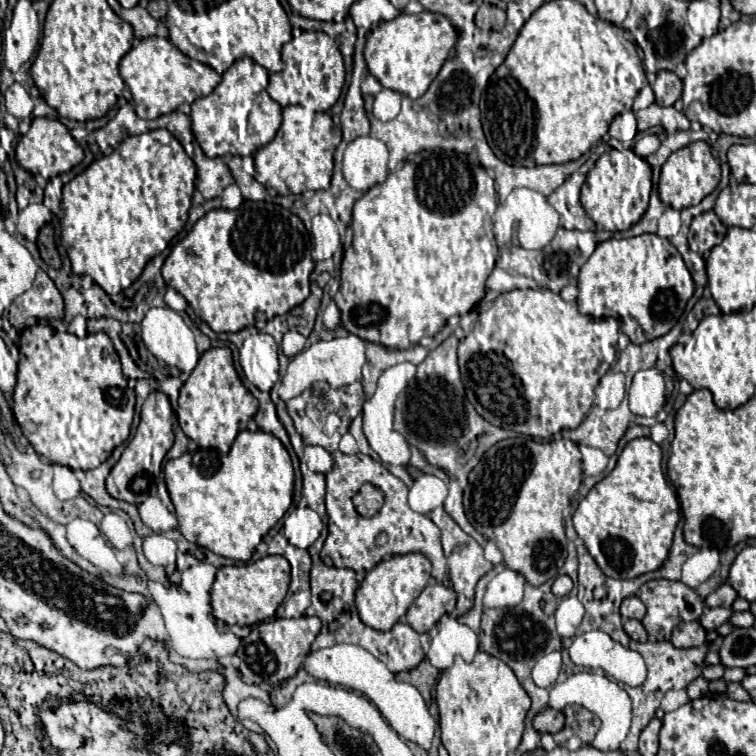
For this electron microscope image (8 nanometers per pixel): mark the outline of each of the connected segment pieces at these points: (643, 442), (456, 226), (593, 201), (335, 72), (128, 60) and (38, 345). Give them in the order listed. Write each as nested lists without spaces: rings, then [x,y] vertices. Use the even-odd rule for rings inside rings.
[[[650,437],[626,443],[610,475],[598,481],[572,515],[574,529],[594,561],[616,579],[632,579],[660,569],[678,525],[678,499],[662,473],[662,451]]]
[[[422,151],[422,153],[408,157],[408,161],[400,167],[400,171],[392,171],[384,183],[374,185],[368,193],[364,193],[354,203],[352,247],[348,247],[344,251],[340,289],[334,297],[334,301],[336,301],[336,305],[342,313],[342,317],[340,317],[342,327],[348,333],[358,335],[364,341],[380,343],[380,345],[392,347],[392,349],[408,349],[408,347],[416,345],[420,341],[420,337],[434,337],[444,327],[448,317],[468,313],[484,297],[486,279],[492,273],[496,257],[498,257],[498,247],[496,247],[496,239],[494,239],[494,233],[492,233],[492,217],[494,217],[496,207],[498,207],[498,199],[496,199],[494,179],[482,167],[470,165],[464,155],[458,155],[458,153],[452,153],[452,151]]]
[[[608,147],[594,169],[588,173],[582,191],[580,203],[586,209],[588,217],[606,231],[626,231],[632,227],[648,209],[648,195],[652,190],[652,168],[634,151],[616,151]]]
[[[300,31],[282,47],[284,69],[270,75],[270,83],[266,87],[268,95],[286,105],[302,105],[310,111],[328,111],[340,97],[344,85],[344,63],[334,39],[330,39],[322,31]]]
[[[162,37],[140,39],[140,43],[122,57],[120,75],[132,93],[134,109],[140,119],[156,119],[164,113],[176,111],[180,103],[194,103],[212,93],[212,89],[222,81],[222,75],[218,75],[210,65],[186,57],[170,43],[170,39]]]
[[[38,323],[22,331],[18,347],[20,365],[18,383],[14,387],[14,417],[36,453],[50,463],[68,465],[74,471],[94,469],[104,463],[114,447],[128,439],[134,417],[134,391],[128,391],[128,379],[122,373],[110,337],[106,333],[88,333],[80,339],[72,333],[56,331],[46,323]]]

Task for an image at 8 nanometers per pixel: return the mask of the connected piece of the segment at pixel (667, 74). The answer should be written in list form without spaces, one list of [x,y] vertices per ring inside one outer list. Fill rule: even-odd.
[[[660,71],[652,89],[654,89],[654,95],[656,95],[656,103],[668,107],[668,105],[674,105],[676,99],[680,99],[682,81],[672,71]]]

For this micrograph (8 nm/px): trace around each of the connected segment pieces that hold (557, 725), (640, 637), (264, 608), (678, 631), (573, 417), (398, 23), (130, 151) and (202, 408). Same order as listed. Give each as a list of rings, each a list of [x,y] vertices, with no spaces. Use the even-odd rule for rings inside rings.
[[[546,707],[534,717],[532,727],[538,733],[558,733],[564,727],[564,715],[562,715],[562,711]]]
[[[628,619],[628,621],[624,621],[624,631],[630,635],[630,639],[634,639],[634,641],[646,641],[648,639],[648,635],[646,635],[646,629],[644,629],[644,625],[638,621],[638,619]]]
[[[266,555],[254,563],[220,567],[212,585],[212,613],[228,625],[254,625],[274,617],[290,583],[290,565],[282,555]]]
[[[700,621],[680,623],[674,629],[670,641],[676,647],[700,647],[706,643],[706,629],[700,625]]]
[[[516,289],[500,295],[486,313],[480,313],[470,335],[472,349],[480,349],[480,353],[504,353],[504,357],[508,357],[512,373],[516,373],[520,385],[524,385],[524,409],[528,409],[528,417],[524,417],[524,435],[548,440],[562,429],[576,429],[582,423],[592,407],[596,381],[600,381],[616,361],[620,325],[614,317],[594,319],[580,315],[576,301],[564,301],[550,289]]]
[[[422,11],[418,15],[400,13],[392,21],[384,21],[376,31],[370,33],[364,59],[372,77],[376,77],[384,87],[398,91],[410,99],[418,99],[426,93],[432,79],[444,65],[450,49],[456,45],[456,29],[444,15]]]
[[[154,129],[128,137],[110,155],[92,161],[62,189],[62,245],[72,261],[72,271],[76,275],[90,275],[108,295],[118,295],[128,289],[128,285],[140,277],[144,265],[162,253],[184,229],[194,193],[194,179],[194,161],[168,129]]]
[[[212,347],[202,353],[196,369],[182,385],[176,415],[182,431],[194,443],[198,443],[200,447],[210,447],[228,453],[232,441],[240,431],[246,429],[246,423],[254,417],[256,409],[258,399],[240,381],[234,369],[232,351],[228,347]]]

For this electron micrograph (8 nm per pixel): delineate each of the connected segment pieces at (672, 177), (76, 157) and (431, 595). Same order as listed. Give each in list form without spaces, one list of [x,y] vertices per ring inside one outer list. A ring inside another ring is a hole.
[[[696,141],[668,157],[668,161],[662,165],[658,193],[660,201],[664,205],[670,205],[672,209],[686,209],[690,205],[698,205],[706,195],[710,195],[716,185],[720,183],[720,165],[714,161],[710,145],[704,141]]]
[[[34,117],[30,131],[18,139],[16,145],[16,161],[30,173],[40,173],[44,179],[56,177],[60,173],[70,171],[84,159],[84,151],[80,143],[70,135],[70,131],[58,121],[48,117]]]
[[[428,583],[406,613],[406,623],[416,633],[430,631],[438,619],[456,607],[456,593],[442,583]]]

